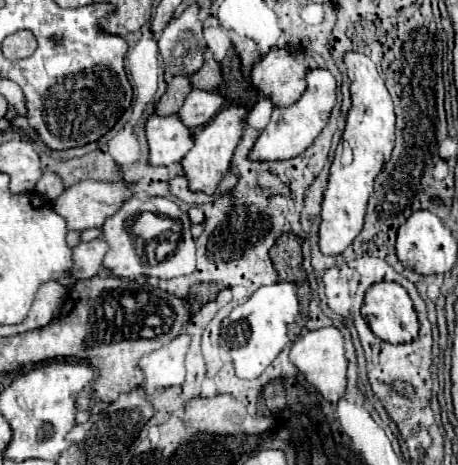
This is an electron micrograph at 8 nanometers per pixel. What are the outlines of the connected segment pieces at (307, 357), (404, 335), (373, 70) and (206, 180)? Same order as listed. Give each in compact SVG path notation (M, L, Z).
M325 327L317 331L305 331L299 335L297 341L293 341L289 351L289 361L299 369L299 373L305 375L305 379L329 401L337 403L347 385L347 359L343 351L343 335L335 327Z
M379 281L379 283L371 285L371 289L365 291L361 313L363 313L363 319L367 321L369 329L379 339L383 339L387 343L409 343L409 341L413 341L417 337L417 331L419 331L417 313L413 309L409 293L401 285L397 285L397 283Z
M347 51L343 55L343 61L347 67L351 91L351 109L347 113L343 141L351 147L353 159L349 165L341 165L339 157L335 157L329 167L319 225L319 249L323 255L341 255L345 247L351 245L351 241L361 233L367 201L373 191L373 181L383 169L385 161L389 161L395 143L393 101L375 63L367 55L357 51Z
M227 107L227 109L219 111L207 125L203 125L201 131L193 133L193 147L181 161L183 173L189 181L189 191L215 193L219 181L225 177L225 173L229 169L233 149L237 147L237 143L241 139L245 119L247 119L247 109L245 107Z

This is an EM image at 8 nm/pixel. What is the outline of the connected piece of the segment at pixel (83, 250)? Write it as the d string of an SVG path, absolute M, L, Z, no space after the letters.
M93 239L89 243L79 243L77 247L73 247L73 269L71 273L75 273L75 277L79 279L89 279L93 275L99 273L99 269L103 267L103 257L107 253L107 243L103 239Z

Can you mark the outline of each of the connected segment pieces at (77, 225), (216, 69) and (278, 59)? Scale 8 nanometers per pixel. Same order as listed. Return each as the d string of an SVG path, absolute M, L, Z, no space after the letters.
M81 181L79 185L67 187L53 203L51 209L59 213L67 221L69 231L85 231L93 227L101 227L103 221L119 211L123 201L127 201L131 193L125 191L123 181L113 181L113 183L103 183L103 181Z
M207 59L209 63L203 63L203 67L191 75L191 87L193 89L207 89L207 91L215 91L221 83L221 67L217 63L213 63L213 59Z
M273 47L253 69L251 85L255 91L271 99L273 105L293 105L305 91L305 59L303 53L289 53Z

